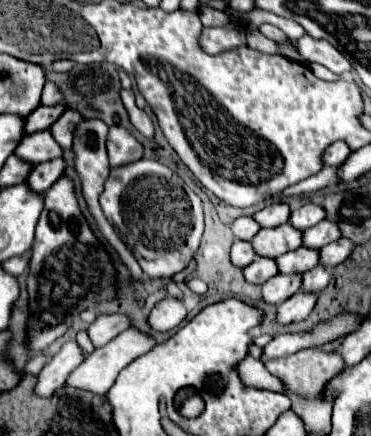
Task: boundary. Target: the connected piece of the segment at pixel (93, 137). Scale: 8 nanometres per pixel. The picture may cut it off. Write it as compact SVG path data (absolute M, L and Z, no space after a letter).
M93 118L83 120L83 122L77 126L75 140L73 140L73 150L75 150L75 154L77 154L77 156L75 156L75 168L77 168L79 176L81 176L81 184L83 184L83 196L85 196L85 202L87 202L87 206L89 206L91 214L95 216L95 220L97 220L97 226L99 226L101 234L107 238L107 242L111 244L111 248L119 252L119 256L121 256L123 264L131 270L131 274L133 274L137 280L141 280L141 278L143 278L143 272L141 272L141 268L139 268L137 260L135 260L135 258L133 258L133 254L125 248L125 244L119 240L119 236L115 234L113 226L105 220L105 216L103 216L103 212L101 212L101 206L99 206L99 200L97 200L97 198L99 198L99 194L103 192L103 184L105 184L107 176L109 176L109 162L107 162L105 138L107 138L107 124L105 124L105 122L101 122L101 120L93 120Z

